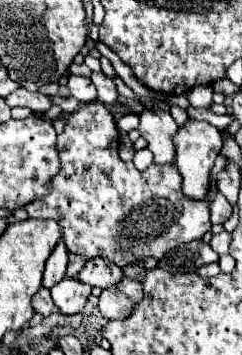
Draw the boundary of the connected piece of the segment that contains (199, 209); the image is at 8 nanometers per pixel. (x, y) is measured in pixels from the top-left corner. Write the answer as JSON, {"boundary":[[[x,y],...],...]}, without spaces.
{"boundary":[[[90,102],[78,106],[72,114],[68,114],[64,132],[58,136],[58,154],[62,160],[60,172],[52,178],[52,190],[44,198],[32,200],[26,204],[26,212],[30,218],[52,218],[62,226],[64,244],[70,252],[80,254],[82,258],[108,258],[118,266],[132,264],[138,258],[152,256],[160,260],[170,248],[178,246],[180,240],[192,242],[200,240],[202,234],[210,230],[210,200],[190,202],[190,198],[182,198],[182,176],[174,164],[156,166],[152,164],[148,172],[138,172],[134,164],[126,164],[118,158],[118,128],[108,108],[102,102]]]}

